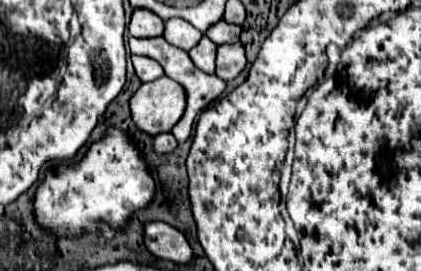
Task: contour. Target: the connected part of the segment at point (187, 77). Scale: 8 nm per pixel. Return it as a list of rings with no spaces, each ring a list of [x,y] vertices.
[[[130,37],[130,39],[128,39],[128,45],[130,45],[130,51],[132,51],[134,55],[146,55],[146,57],[150,57],[150,59],[156,59],[156,61],[164,67],[164,73],[166,73],[168,77],[172,77],[174,81],[178,81],[178,83],[186,89],[186,95],[188,95],[186,113],[182,115],[182,119],[180,119],[180,121],[174,125],[174,129],[172,129],[172,133],[174,133],[174,137],[178,139],[178,143],[184,143],[184,141],[190,137],[190,131],[192,131],[192,125],[194,125],[196,115],[224,93],[226,81],[222,81],[222,79],[216,77],[216,75],[208,75],[208,73],[204,73],[204,71],[198,71],[198,67],[192,63],[190,55],[188,55],[186,51],[182,51],[182,49],[178,49],[178,47],[174,47],[174,45],[170,45],[164,37],[152,37],[152,39]]]

